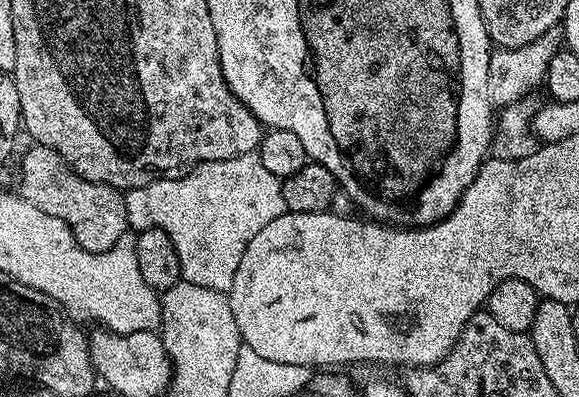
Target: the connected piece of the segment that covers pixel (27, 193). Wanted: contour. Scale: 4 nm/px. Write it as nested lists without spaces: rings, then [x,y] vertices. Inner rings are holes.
[[[38,144],[31,148],[20,161],[20,196],[46,214],[64,220],[78,243],[88,252],[104,253],[129,232],[128,211],[121,190],[84,181],[52,148]]]

